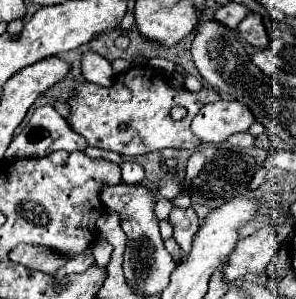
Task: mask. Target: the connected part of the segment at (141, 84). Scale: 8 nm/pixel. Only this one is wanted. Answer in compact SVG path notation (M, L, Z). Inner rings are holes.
M132 67L126 73L114 77L112 87L100 87L96 83L82 83L72 97L70 109L70 127L88 139L90 147L110 149L120 155L144 155L150 151L158 151L164 147L176 149L196 149L200 139L190 131L190 121L206 105L208 101L218 101L220 95L214 89L204 87L198 93L188 89L172 89L168 87L168 77L152 67ZM176 105L184 105L188 115L180 121L174 121L170 109Z

